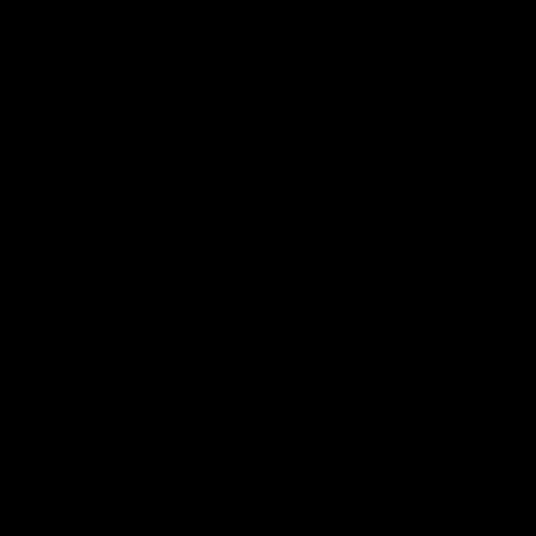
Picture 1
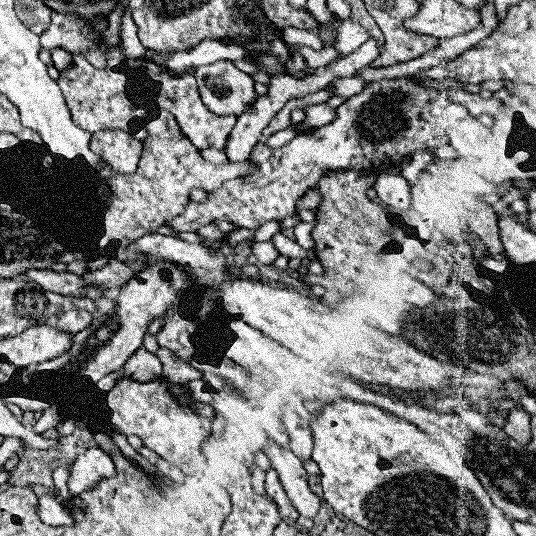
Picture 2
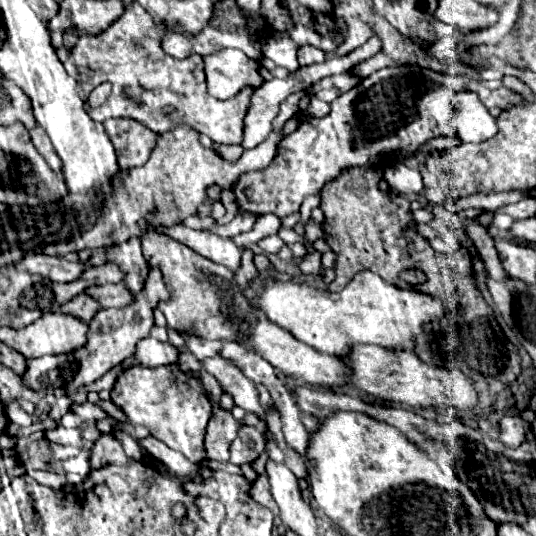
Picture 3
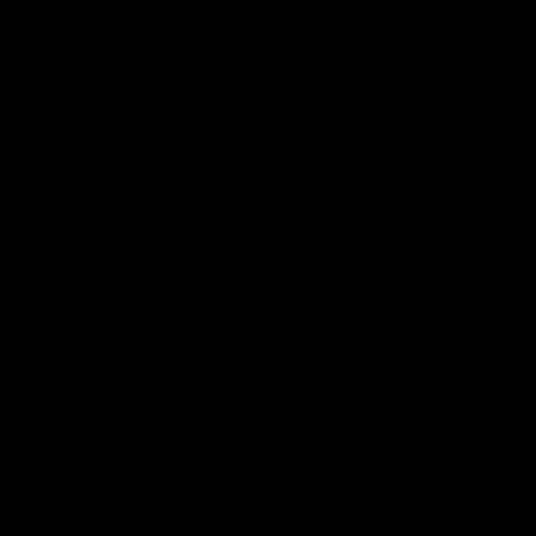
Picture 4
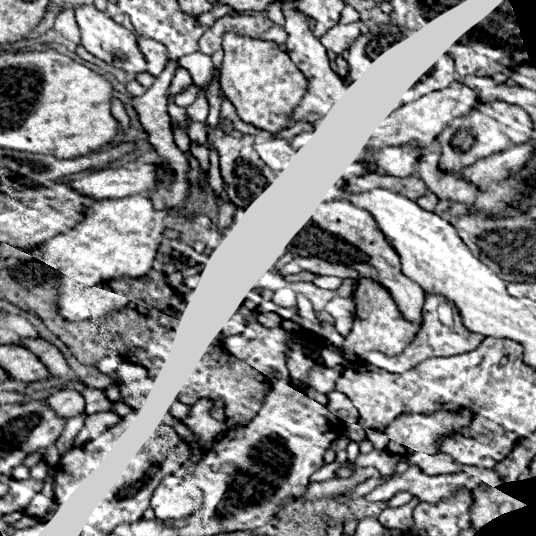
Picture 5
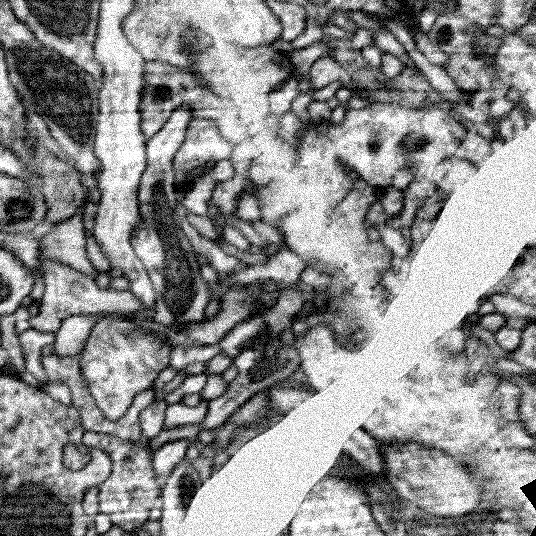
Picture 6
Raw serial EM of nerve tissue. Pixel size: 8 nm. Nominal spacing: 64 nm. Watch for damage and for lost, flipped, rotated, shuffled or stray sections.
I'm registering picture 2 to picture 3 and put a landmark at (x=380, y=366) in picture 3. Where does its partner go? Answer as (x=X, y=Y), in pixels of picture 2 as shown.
(x=389, y=356)

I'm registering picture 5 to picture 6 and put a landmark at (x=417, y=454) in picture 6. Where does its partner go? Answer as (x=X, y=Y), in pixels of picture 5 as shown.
(x=42, y=224)

